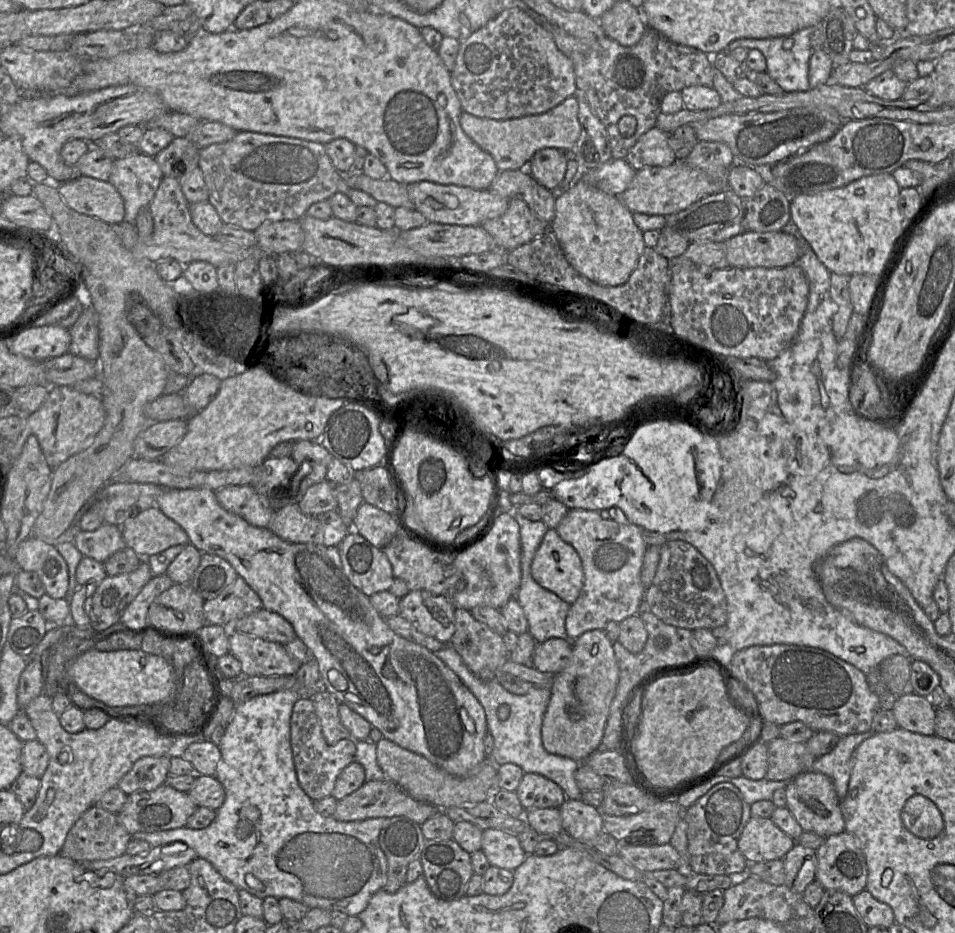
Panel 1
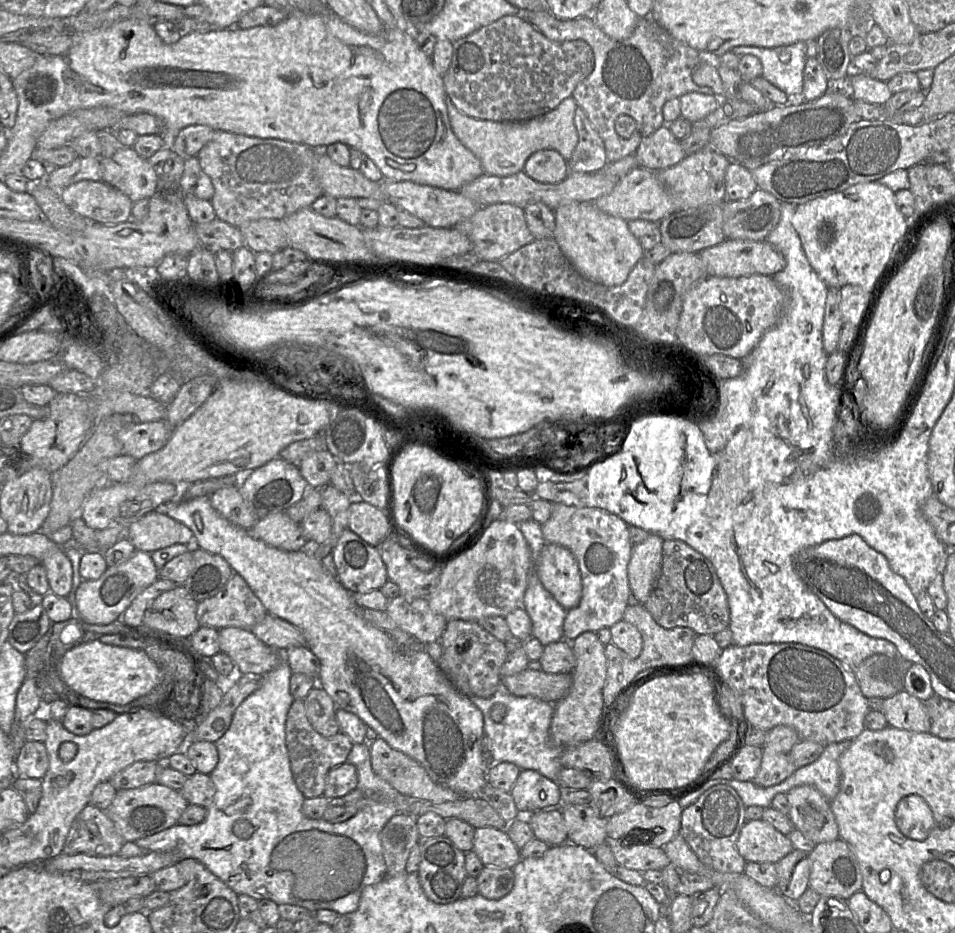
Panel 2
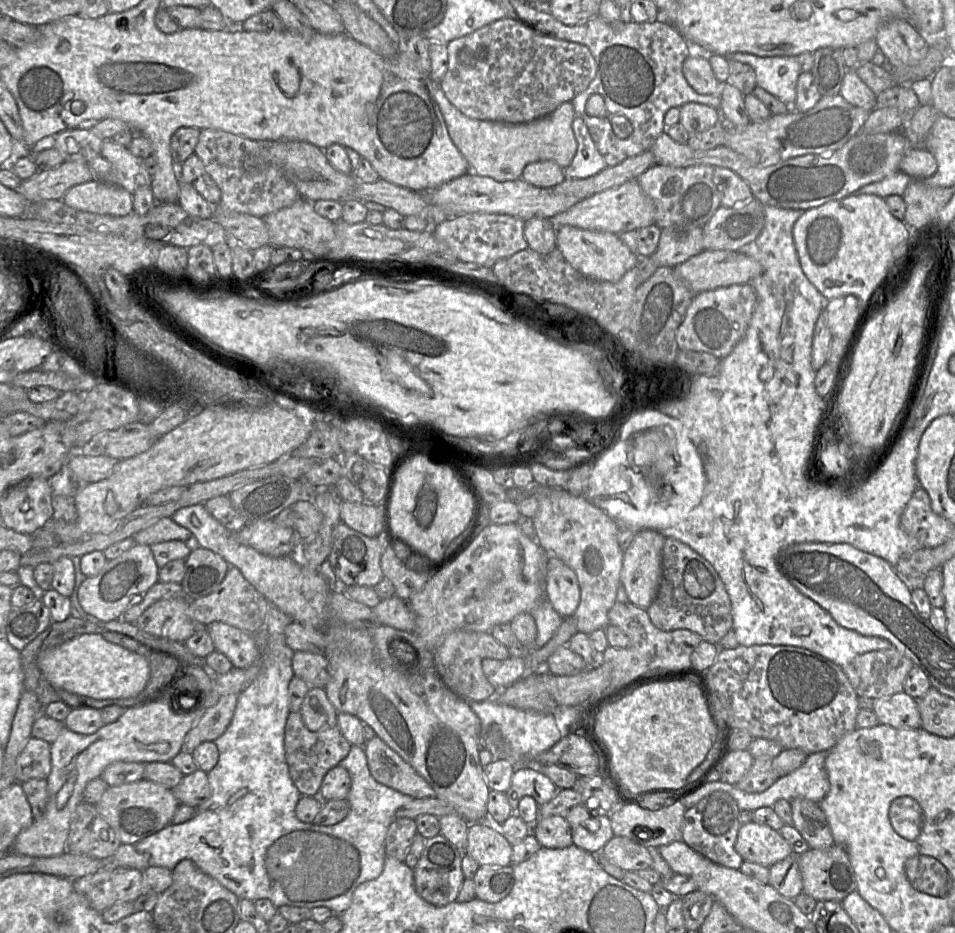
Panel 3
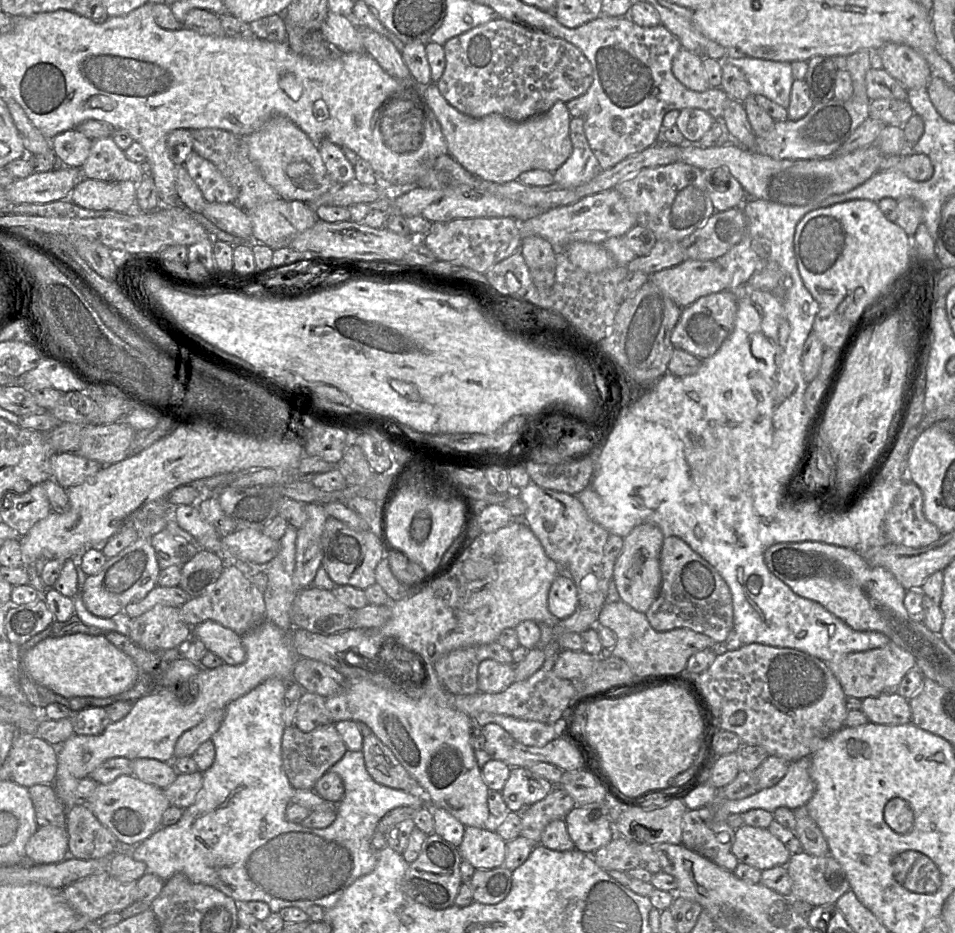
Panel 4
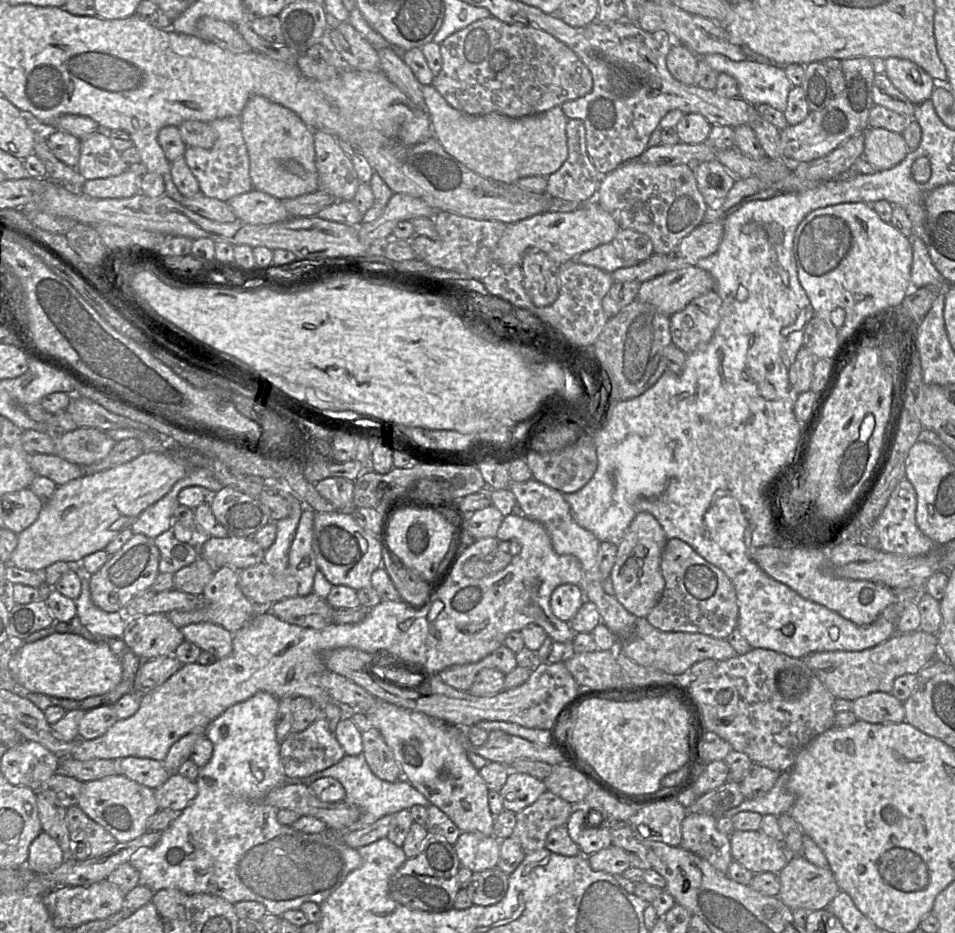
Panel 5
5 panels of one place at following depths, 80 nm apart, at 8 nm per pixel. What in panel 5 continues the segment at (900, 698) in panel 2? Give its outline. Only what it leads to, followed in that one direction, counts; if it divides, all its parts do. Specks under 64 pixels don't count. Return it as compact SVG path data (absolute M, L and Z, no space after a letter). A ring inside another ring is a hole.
M873 692L853 701L852 711L858 720L869 723L901 723L905 721L904 703L891 692Z

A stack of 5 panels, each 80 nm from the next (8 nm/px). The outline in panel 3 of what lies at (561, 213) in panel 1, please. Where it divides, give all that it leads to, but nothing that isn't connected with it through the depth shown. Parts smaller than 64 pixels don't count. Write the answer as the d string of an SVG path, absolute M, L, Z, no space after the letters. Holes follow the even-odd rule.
M569 225L556 231L556 246L566 261L583 276L606 282L617 282L639 262L639 257L630 251L619 235L596 230L585 230Z

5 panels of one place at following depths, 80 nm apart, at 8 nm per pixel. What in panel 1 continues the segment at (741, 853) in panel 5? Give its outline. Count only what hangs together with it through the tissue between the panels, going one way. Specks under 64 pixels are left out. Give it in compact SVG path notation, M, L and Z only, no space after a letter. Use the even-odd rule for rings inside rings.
M754 816L738 840L738 848L749 864L783 859L794 845L795 840L770 818Z

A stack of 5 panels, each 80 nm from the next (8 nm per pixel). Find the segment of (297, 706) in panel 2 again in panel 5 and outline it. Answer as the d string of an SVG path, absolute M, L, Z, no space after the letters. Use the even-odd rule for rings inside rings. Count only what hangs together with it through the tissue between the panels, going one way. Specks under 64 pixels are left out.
M325 717L302 732L291 731L280 747L287 779L309 777L338 763L345 755Z

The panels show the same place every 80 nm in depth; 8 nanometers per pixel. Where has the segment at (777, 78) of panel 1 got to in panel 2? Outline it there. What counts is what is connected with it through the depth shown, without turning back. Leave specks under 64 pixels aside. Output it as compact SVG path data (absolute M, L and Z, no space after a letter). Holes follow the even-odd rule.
M806 41L772 48L736 46L731 51L739 56L756 56L762 64L762 76L787 96L802 93L803 71L807 61Z

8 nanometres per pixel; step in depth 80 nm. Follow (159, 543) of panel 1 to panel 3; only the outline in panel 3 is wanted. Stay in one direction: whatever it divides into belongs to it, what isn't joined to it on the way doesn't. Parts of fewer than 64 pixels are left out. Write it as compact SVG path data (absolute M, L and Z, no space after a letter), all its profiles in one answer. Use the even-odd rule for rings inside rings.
M164 517L155 524L133 535L137 544L152 544L180 540L186 543L194 543L194 535L190 530L177 524L171 517Z

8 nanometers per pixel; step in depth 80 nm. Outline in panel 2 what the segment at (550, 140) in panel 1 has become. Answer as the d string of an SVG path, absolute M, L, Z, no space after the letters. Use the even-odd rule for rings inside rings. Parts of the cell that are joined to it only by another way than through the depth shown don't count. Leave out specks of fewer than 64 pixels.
M447 96L447 110L450 126L459 141L481 162L484 173L500 177L522 171L527 159L536 151L551 149L569 161L578 143L574 124L577 109L572 96L564 99L553 110L524 121L492 121L470 117L452 103Z

